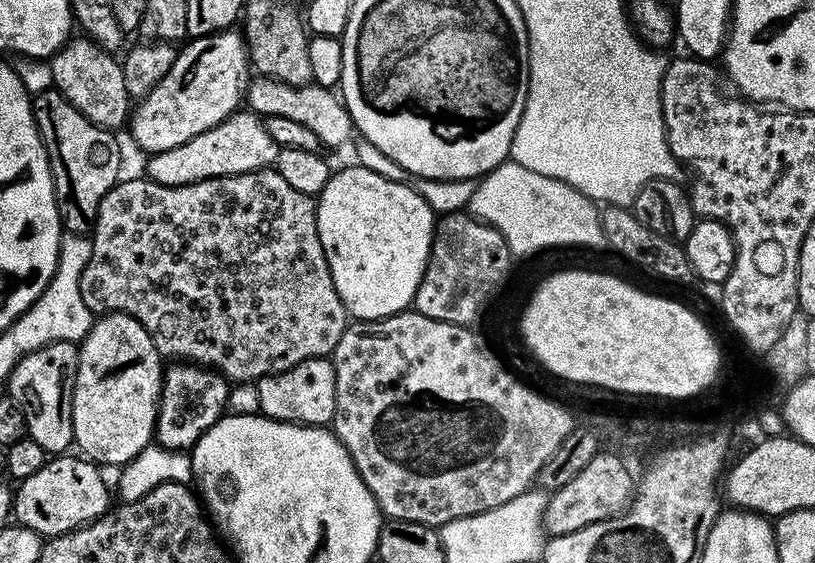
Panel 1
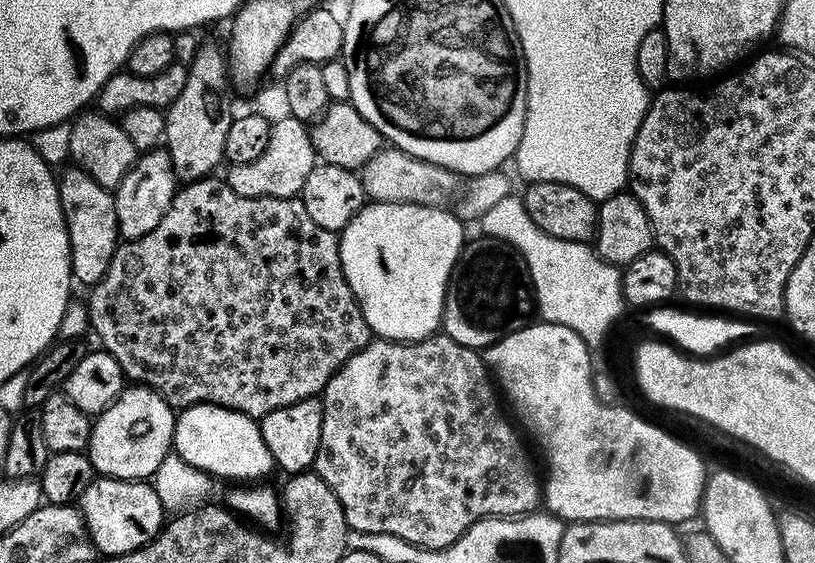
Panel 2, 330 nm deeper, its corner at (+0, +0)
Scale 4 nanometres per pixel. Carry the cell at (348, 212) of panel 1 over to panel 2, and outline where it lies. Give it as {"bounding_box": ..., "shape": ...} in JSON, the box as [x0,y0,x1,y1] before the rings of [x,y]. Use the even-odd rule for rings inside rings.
{"bounding_box":[339,202,466,340],"shape":[[[368,202],[339,233],[340,261],[346,282],[377,337],[385,340],[424,340],[441,327],[448,280],[466,243],[463,227],[465,225],[455,211],[444,206],[427,208],[421,204]]]}

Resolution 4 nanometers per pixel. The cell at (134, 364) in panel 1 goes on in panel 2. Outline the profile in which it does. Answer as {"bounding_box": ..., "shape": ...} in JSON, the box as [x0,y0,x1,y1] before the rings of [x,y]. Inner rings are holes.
{"bounding_box":[86,386,177,480],"shape":[[[128,386],[117,395],[116,399],[95,417],[92,433],[88,439],[86,455],[93,469],[101,476],[113,476],[116,480],[143,480],[155,477],[158,466],[164,456],[169,455],[173,447],[172,435],[176,429],[177,413],[152,388]]]}

